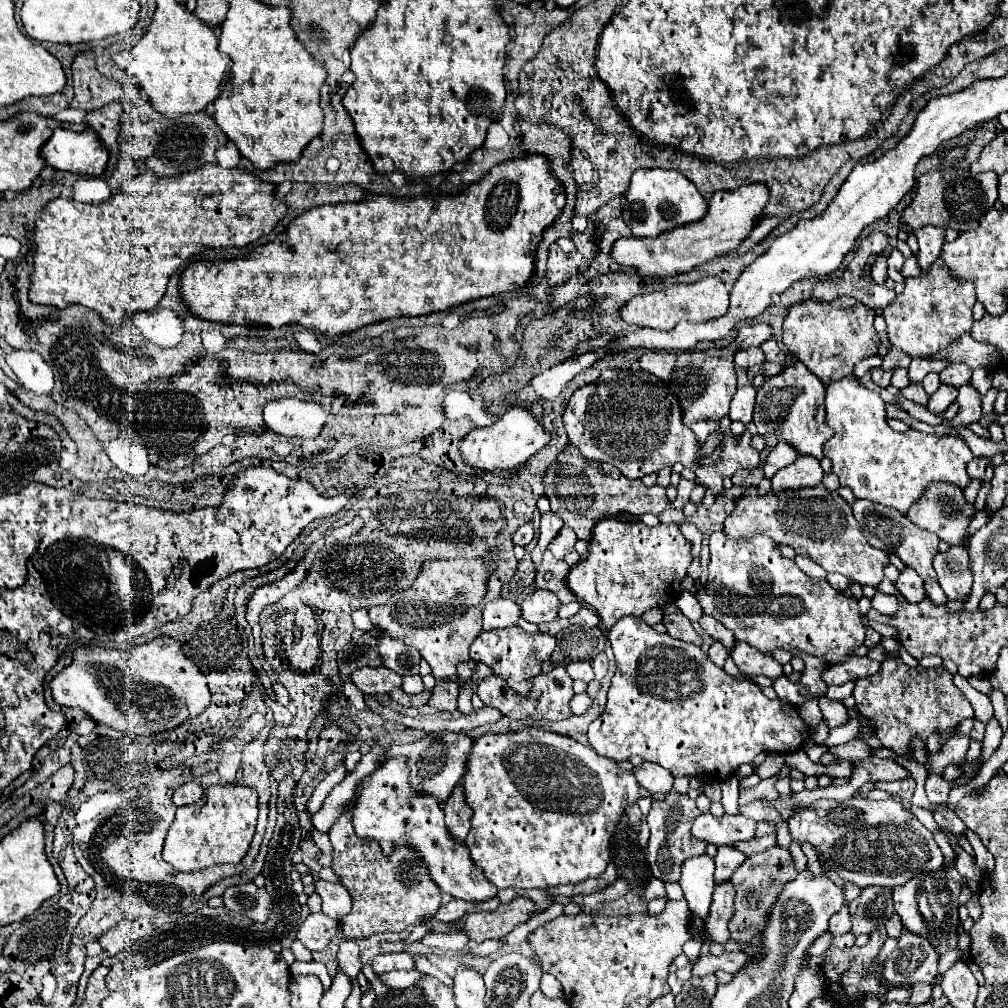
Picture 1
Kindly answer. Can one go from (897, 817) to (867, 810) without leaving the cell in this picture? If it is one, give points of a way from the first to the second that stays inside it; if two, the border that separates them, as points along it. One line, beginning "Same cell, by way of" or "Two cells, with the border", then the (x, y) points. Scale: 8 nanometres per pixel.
Same cell, by way of (883, 817)

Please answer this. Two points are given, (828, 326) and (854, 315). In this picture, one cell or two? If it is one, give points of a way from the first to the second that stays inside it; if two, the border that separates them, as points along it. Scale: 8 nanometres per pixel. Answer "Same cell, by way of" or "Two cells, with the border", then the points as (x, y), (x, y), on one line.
Same cell, by way of (842, 322)

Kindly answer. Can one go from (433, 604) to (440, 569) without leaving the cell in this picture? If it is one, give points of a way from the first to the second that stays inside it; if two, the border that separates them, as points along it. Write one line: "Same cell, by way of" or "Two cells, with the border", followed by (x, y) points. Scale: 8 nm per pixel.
Same cell, by way of (432, 597), (426, 583)

